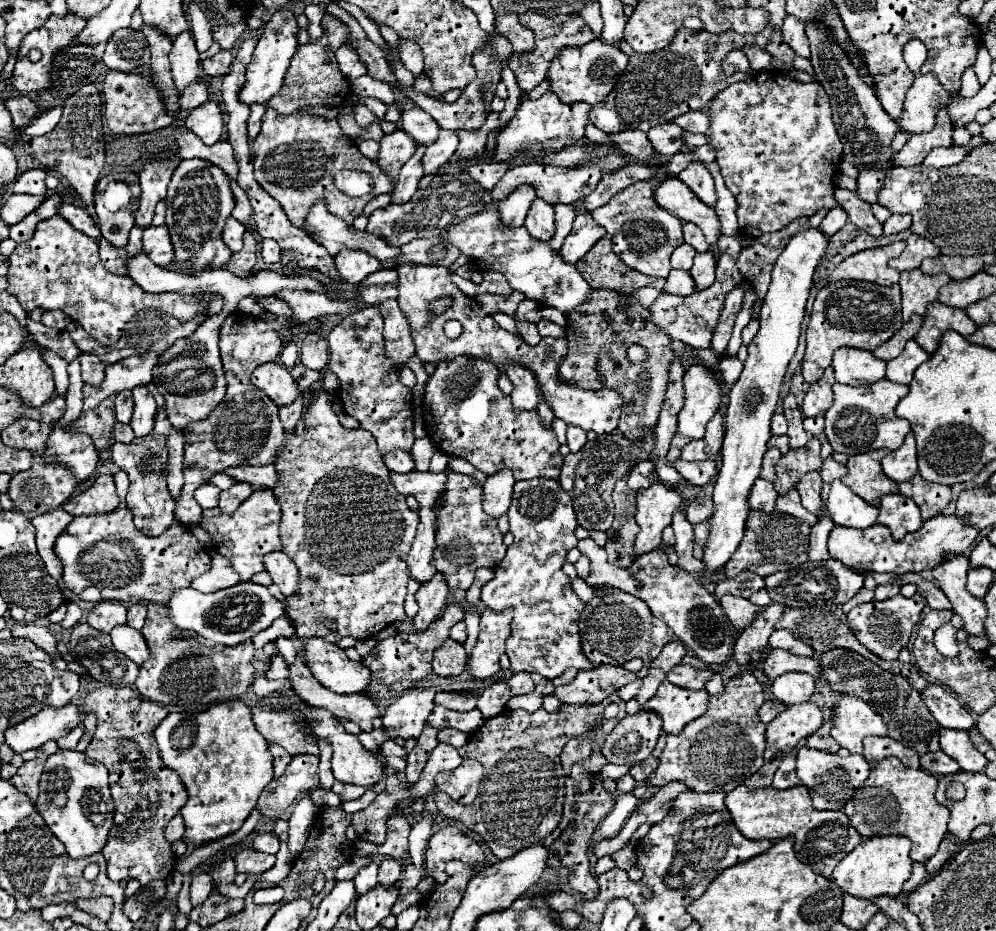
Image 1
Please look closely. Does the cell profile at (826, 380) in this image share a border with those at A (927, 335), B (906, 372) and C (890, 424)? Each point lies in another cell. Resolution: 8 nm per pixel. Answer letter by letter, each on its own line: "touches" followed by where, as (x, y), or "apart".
A: apart
B: apart
C: touches (832, 399)

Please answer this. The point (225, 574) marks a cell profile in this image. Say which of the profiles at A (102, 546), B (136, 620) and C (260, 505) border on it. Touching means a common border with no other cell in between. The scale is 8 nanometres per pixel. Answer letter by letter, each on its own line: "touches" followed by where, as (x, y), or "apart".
A: touches (205, 571)
B: apart
C: touches (229, 563)

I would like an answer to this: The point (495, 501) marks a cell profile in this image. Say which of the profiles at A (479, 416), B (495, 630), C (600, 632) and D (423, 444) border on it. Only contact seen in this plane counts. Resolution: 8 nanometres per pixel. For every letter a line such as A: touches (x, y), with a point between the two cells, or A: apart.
A: touches (502, 470)
B: apart
C: apart
D: apart

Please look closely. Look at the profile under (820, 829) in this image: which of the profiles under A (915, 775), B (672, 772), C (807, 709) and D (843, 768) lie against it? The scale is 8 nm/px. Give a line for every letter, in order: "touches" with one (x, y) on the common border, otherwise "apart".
A: touches (852, 824)
B: touches (735, 787)
C: touches (755, 788)
D: touches (812, 801)

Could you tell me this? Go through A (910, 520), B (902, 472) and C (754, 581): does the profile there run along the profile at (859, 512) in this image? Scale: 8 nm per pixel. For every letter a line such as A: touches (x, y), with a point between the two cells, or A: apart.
A: touches (877, 515)
B: apart
C: apart

